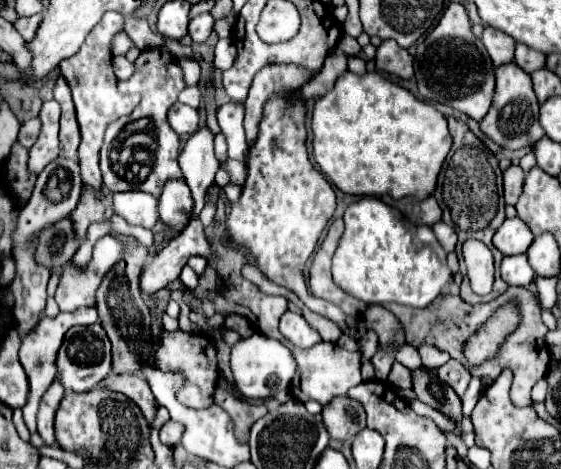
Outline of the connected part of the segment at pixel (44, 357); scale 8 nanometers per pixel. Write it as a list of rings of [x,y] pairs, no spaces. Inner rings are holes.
[[[84,307],[75,312],[60,312],[58,316],[54,318],[48,318],[48,316],[42,316],[42,320],[36,324],[36,328],[26,336],[22,338],[22,344],[20,344],[20,364],[28,376],[28,384],[30,384],[30,392],[28,392],[28,402],[24,404],[22,412],[24,412],[24,420],[26,420],[26,426],[30,432],[36,430],[36,414],[38,414],[38,406],[40,406],[40,400],[44,396],[44,392],[50,388],[50,384],[54,382],[56,378],[56,352],[62,344],[62,338],[66,334],[66,330],[69,330],[73,326],[90,326],[99,320],[99,315],[96,307]]]

